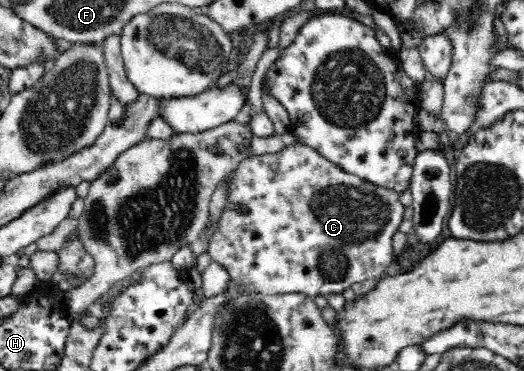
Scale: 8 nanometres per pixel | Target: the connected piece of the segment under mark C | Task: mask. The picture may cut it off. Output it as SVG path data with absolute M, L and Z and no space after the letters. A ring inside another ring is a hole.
M304 144L284 147L278 154L256 155L251 160L244 162L242 168L236 171L235 174L230 200L220 214L219 231L215 233L213 239L209 242L209 249L207 250L213 256L213 259L225 266L231 277L233 275L242 275L246 279L251 279L251 282L255 282L255 286L258 286L259 290L263 290L263 292L268 294L300 292L311 295L312 298L342 294L347 289L350 289L352 285L368 279L377 282L384 279L386 268L390 266L393 259L392 236L399 231L399 224L403 220L402 215L405 208L398 200L396 193L366 182L363 178L354 174L349 174L340 167L340 164L332 162L327 155L320 154L319 150ZM234 202L243 202L247 206L248 212L245 215L238 213L232 207Z

